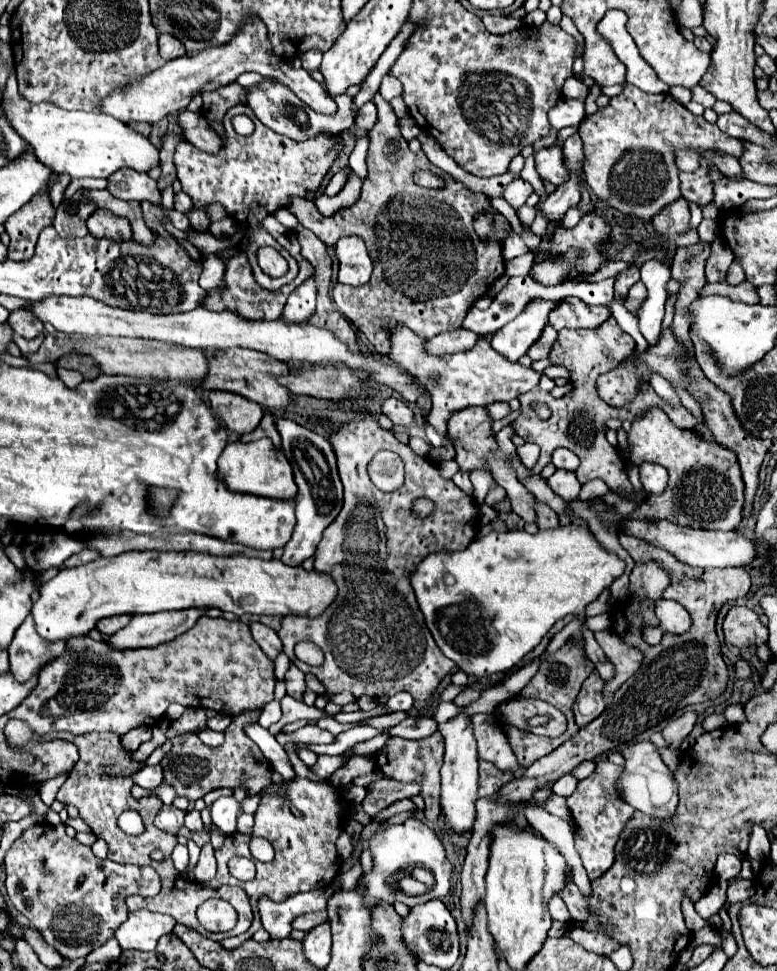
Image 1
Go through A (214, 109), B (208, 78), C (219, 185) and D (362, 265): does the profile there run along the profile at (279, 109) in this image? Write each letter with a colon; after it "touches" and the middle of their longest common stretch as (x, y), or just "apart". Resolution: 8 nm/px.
A: touches (246, 95)
B: touches (303, 101)
C: touches (289, 136)
D: apart

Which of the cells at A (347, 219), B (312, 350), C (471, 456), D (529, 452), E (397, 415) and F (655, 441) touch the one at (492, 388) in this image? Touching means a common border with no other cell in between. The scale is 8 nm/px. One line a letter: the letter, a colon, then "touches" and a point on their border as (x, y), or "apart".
A: touches (400, 324)
B: touches (409, 375)
C: touches (461, 410)
D: apart
E: apart
F: apart

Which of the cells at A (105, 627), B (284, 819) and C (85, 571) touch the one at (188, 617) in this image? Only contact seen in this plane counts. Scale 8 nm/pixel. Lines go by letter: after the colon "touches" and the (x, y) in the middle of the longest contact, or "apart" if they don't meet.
A: touches (121, 628)
B: apart
C: touches (171, 610)

